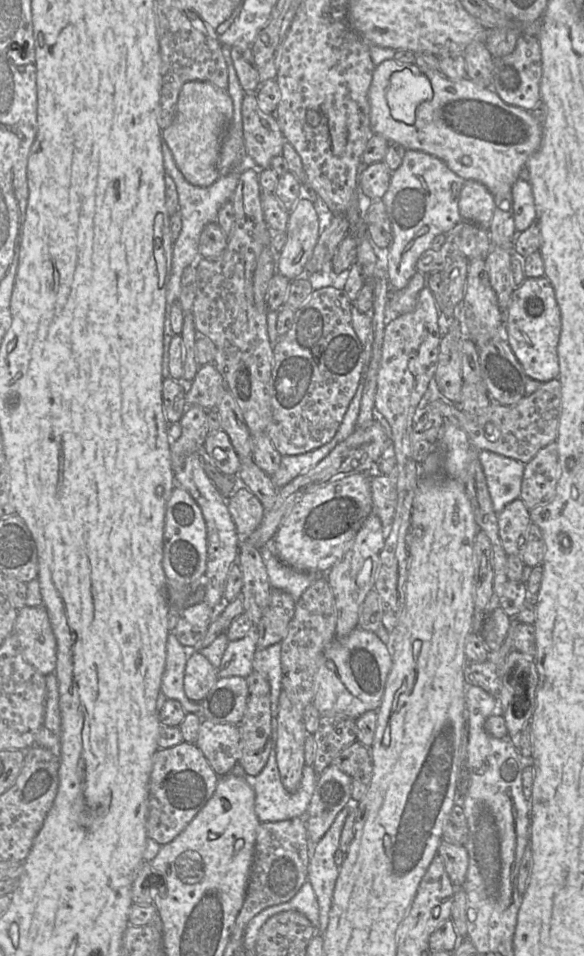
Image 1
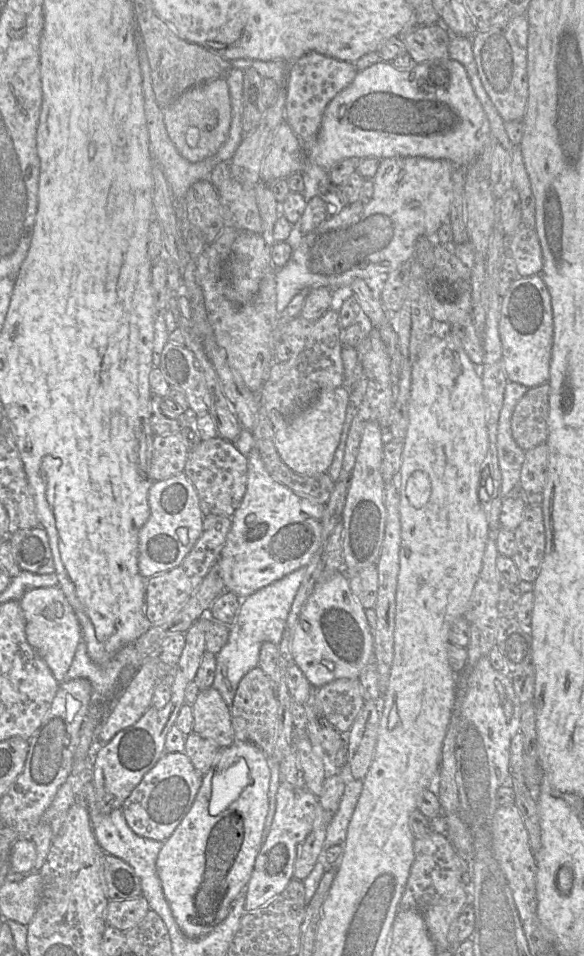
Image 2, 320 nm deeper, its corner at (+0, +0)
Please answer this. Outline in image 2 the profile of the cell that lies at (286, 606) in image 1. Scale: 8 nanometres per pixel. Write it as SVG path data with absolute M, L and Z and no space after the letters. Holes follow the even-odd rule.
M260 666L241 679L231 707L234 741L248 742L259 747L269 759L275 749L278 719L278 700L275 685Z

